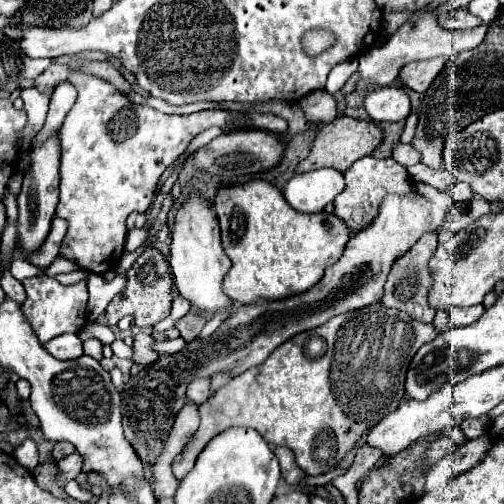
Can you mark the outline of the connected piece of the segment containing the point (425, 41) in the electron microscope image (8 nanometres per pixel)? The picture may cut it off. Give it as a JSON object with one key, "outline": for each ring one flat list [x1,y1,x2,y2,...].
{"outline":[[436,9,412,13,412,17,394,35,390,35,390,39,384,47,372,47,368,53,362,53,358,57,360,85,358,85,356,93,366,93,376,87,392,85,394,79,398,77,400,69,410,61,422,61,422,59,434,59,434,57,454,57,462,51,478,47,484,41,488,25,478,25,476,29,466,29,466,31,446,31,444,27,436,25,436,15,438,15]]}

